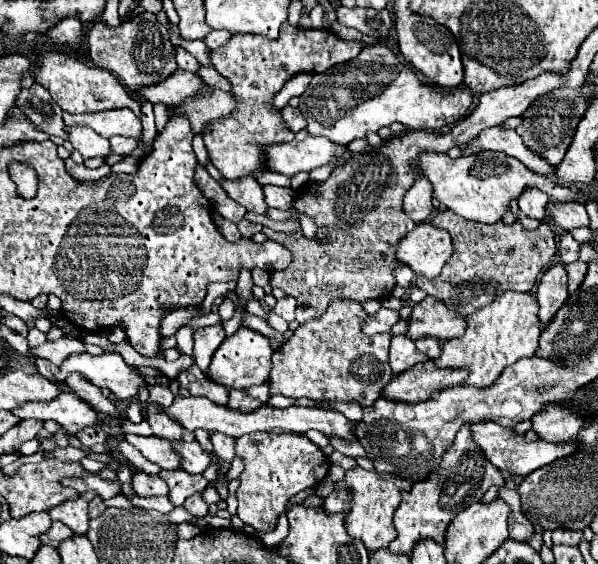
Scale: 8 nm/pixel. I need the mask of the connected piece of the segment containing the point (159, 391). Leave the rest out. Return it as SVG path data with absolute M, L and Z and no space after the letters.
M155 384L148 387L149 397L141 408L142 417L147 419L147 409L151 403L160 404L162 407L169 407L174 400L174 395L169 387Z

